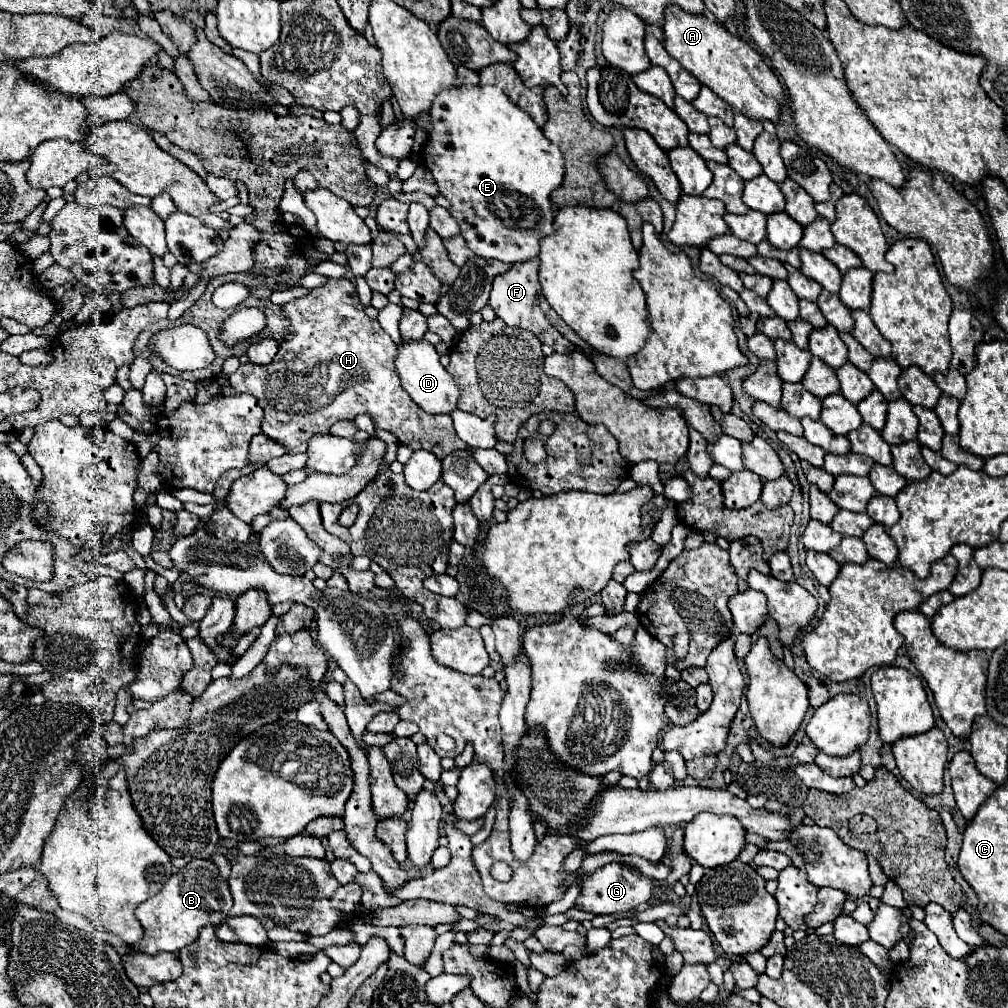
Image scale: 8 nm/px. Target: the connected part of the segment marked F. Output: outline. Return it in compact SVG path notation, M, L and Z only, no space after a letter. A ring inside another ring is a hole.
M533 258L529 262L521 262L521 264L515 264L511 266L505 274L499 274L495 276L493 280L493 290L491 290L491 296L489 296L489 306L495 310L497 318L501 318L507 326L519 326L519 328L525 328L529 332L533 332L543 344L549 344L555 352L559 354L571 354L575 352L577 348L567 340L563 338L551 324L549 320L545 318L545 314L541 312L539 308L539 294L541 294L541 284L537 280L537 272L539 272L539 258Z

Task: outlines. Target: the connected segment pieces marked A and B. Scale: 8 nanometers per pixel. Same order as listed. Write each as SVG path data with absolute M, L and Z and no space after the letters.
M675 4L665 8L663 36L665 50L701 84L721 96L733 110L755 120L779 120L781 100L785 98L783 88L761 54L745 40L729 34L717 20L709 20L703 14L689 14Z
M191 860L185 868L173 874L163 890L137 906L135 916L141 922L145 934L139 942L129 946L135 952L155 956L157 952L179 952L197 940L199 930L207 924L221 924L233 906L233 898L227 882L219 876L217 866L211 860Z

